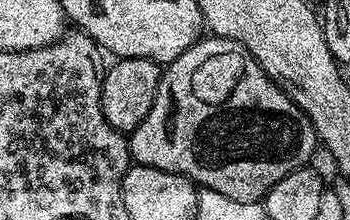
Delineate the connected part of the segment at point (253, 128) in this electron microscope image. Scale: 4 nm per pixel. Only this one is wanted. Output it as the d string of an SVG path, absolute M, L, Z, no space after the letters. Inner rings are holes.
M211 35L208 38L208 41L206 39L196 41L193 47L189 47L189 51L185 51L162 70L157 95L153 99L153 107L149 107L149 115L145 115L143 122L129 135L131 159L136 165L148 165L154 169L190 177L196 186L221 191L221 195L225 195L228 199L237 199L237 203L262 202L268 191L277 183L281 183L281 179L285 179L285 175L289 175L295 169L304 168L310 162L307 160L314 155L315 149L317 150L315 128L311 126L311 120L297 107L297 103L289 99L287 90L275 84L268 77L266 71L259 66L255 56L245 46L224 37Z

